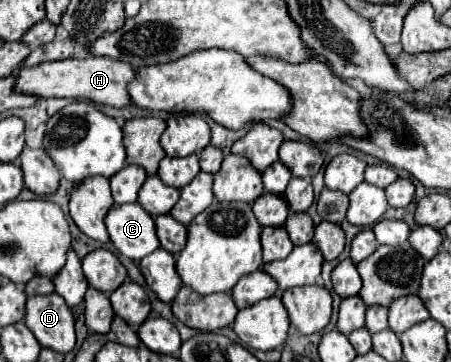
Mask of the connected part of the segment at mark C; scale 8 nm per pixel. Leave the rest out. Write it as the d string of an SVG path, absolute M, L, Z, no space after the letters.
M138 203L112 205L106 215L106 227L120 255L136 263L160 245L154 231L154 219Z

